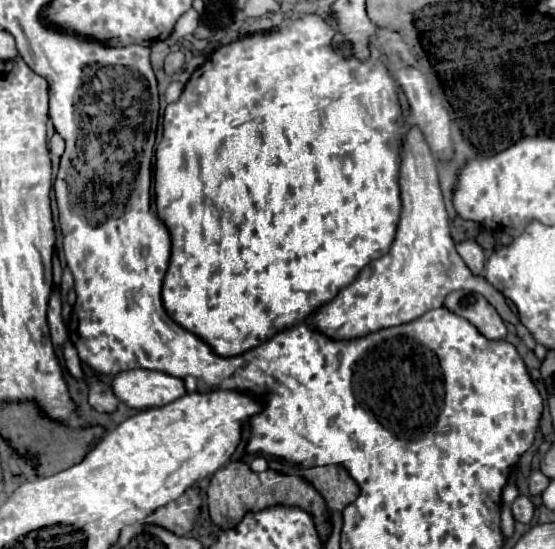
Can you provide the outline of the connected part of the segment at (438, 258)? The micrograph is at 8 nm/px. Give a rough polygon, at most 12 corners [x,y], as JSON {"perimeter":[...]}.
{"perimeter":[[419,126],[389,252],[315,314],[335,340],[407,324],[459,288],[517,324],[455,250]]}

